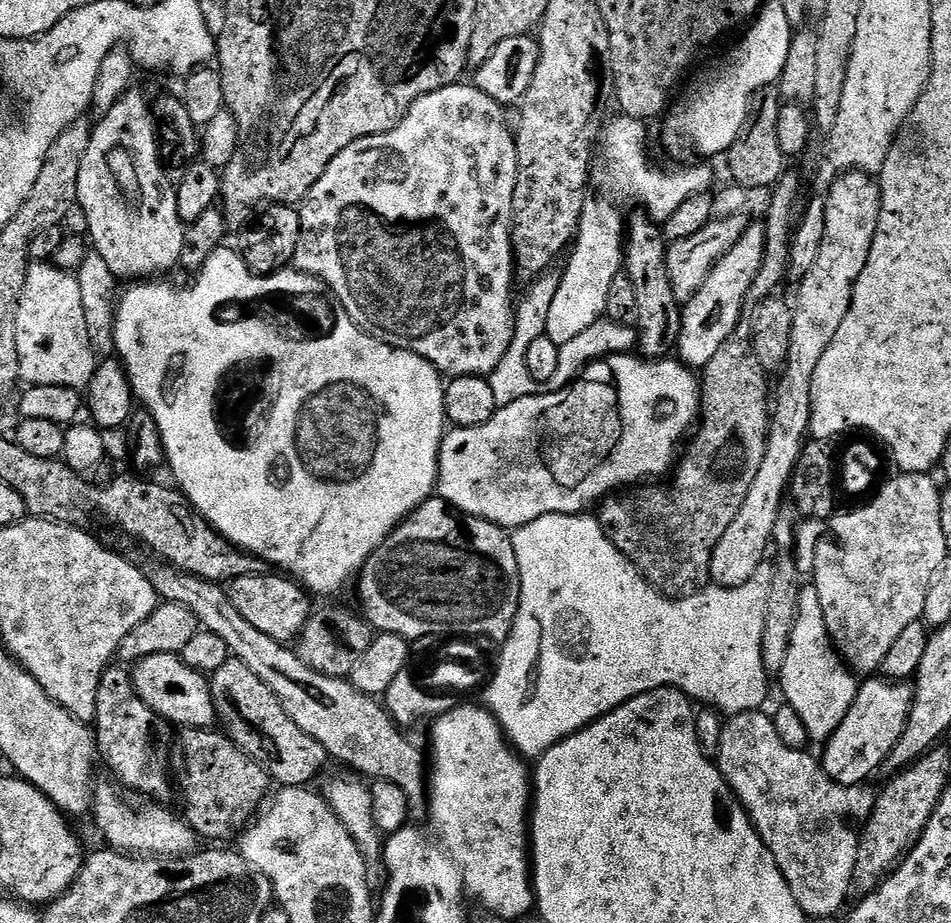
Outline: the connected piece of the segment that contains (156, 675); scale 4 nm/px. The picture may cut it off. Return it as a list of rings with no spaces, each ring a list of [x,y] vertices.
[[[177,653],[150,654],[131,665],[130,675],[138,698],[142,698],[142,702],[146,702],[146,706],[167,720],[169,725],[180,724],[181,729],[212,728],[217,723],[218,713],[209,677],[186,666]]]

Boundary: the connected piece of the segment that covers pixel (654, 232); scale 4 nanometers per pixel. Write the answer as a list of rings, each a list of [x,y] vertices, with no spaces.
[[[647,214],[627,217],[623,267],[630,282],[634,282],[634,298],[638,298],[634,327],[639,355],[664,358],[677,347],[680,338],[681,301],[670,286],[666,241],[661,225]]]

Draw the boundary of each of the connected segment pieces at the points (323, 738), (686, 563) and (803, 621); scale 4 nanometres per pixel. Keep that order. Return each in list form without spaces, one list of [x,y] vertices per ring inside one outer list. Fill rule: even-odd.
[[[155,562],[156,564],[143,565],[144,573],[154,586],[157,597],[169,604],[186,606],[194,614],[194,618],[200,623],[201,629],[205,632],[218,634],[226,642],[229,653],[235,659],[241,660],[270,690],[275,694],[283,715],[294,722],[297,733],[309,736],[317,740],[330,755],[344,764],[349,764],[361,777],[370,776],[373,781],[388,780],[398,786],[406,794],[408,799],[409,813],[423,813],[426,808],[426,756],[419,752],[406,737],[395,720],[388,715],[387,708],[379,699],[373,698],[366,693],[360,692],[347,679],[339,676],[327,676],[302,662],[302,658],[287,643],[270,638],[270,634],[262,634],[251,622],[246,622],[242,614],[238,614],[234,602],[230,602],[227,591],[217,581],[203,580],[194,574],[184,572],[181,568],[175,568],[173,564]]]
[[[742,322],[732,331],[730,338],[722,342],[718,354],[714,354],[714,358],[710,358],[710,362],[702,370],[698,427],[675,465],[676,481],[673,484],[652,482],[647,486],[620,490],[599,501],[598,519],[606,538],[614,542],[616,549],[658,591],[684,594],[693,586],[699,585],[699,580],[708,576],[714,546],[718,546],[722,534],[726,534],[730,522],[734,522],[738,510],[742,510],[742,502],[746,502],[746,494],[750,494],[750,486],[754,486],[758,466],[762,466],[762,458],[766,458],[770,423],[770,388],[768,392],[767,379],[769,377],[752,349],[752,325]]]
[[[814,586],[801,587],[794,630],[790,634],[790,648],[786,650],[786,662],[780,667],[778,679],[782,687],[800,692],[798,707],[802,722],[806,722],[809,741],[827,742],[834,730],[838,730],[842,718],[846,718],[850,706],[854,706],[858,687],[855,678],[828,634],[822,602],[818,602],[818,590]]]

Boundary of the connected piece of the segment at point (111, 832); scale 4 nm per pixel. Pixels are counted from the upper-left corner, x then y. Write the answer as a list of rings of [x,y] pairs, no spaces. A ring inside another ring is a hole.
[[[119,782],[111,783],[95,785],[90,812],[91,815],[96,815],[100,832],[112,843],[109,845],[113,849],[149,858],[179,858],[197,851],[196,831],[188,825],[187,819],[179,811],[171,812],[164,808],[168,806],[155,799],[133,792]]]

